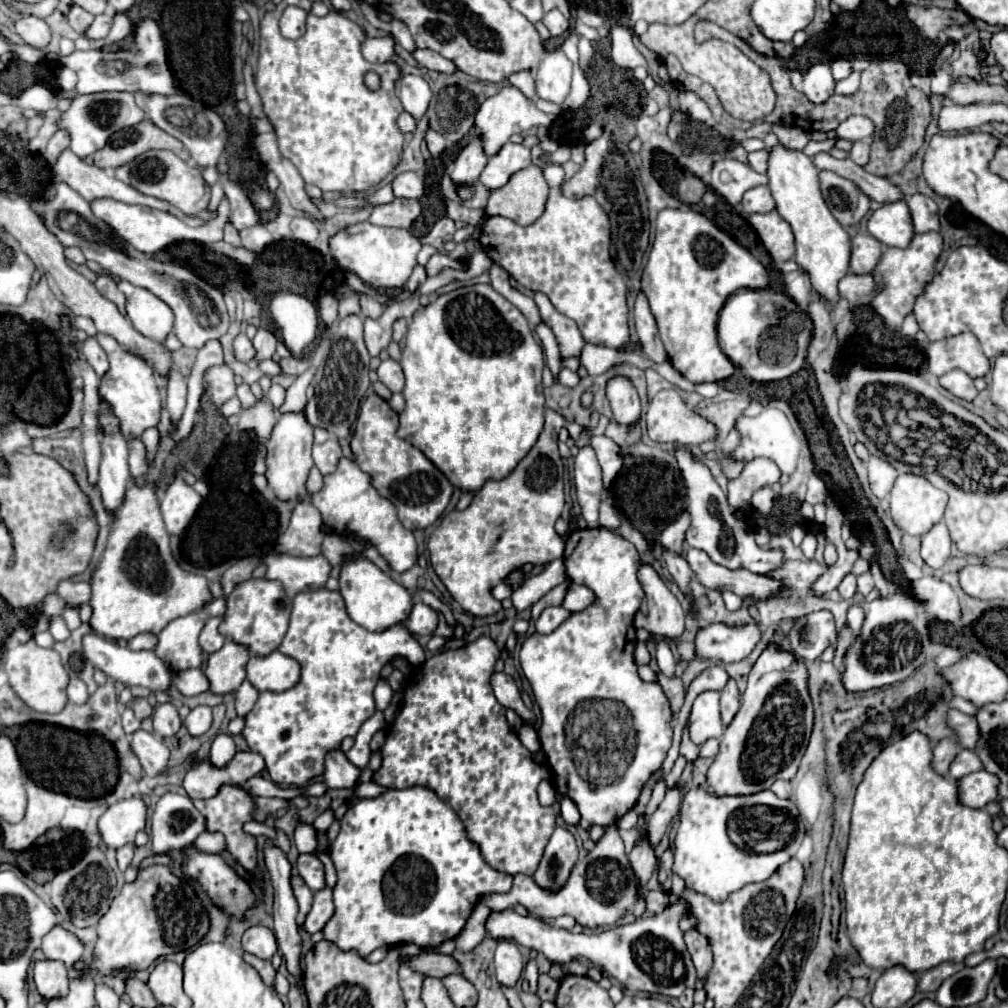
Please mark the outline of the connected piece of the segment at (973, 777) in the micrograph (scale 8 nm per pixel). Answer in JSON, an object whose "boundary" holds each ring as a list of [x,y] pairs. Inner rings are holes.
{"boundary":[[[986,770],[966,774],[958,780],[958,802],[968,808],[984,808],[998,796],[998,778]]]}

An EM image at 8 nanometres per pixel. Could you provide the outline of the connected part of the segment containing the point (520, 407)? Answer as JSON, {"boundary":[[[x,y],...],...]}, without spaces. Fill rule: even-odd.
{"boundary":[[[472,284],[472,286],[452,290],[448,294],[438,296],[428,306],[416,310],[416,314],[412,316],[412,322],[408,324],[400,364],[402,364],[402,370],[404,370],[404,376],[406,376],[406,386],[402,390],[404,400],[406,400],[406,410],[400,414],[398,436],[408,440],[420,452],[424,452],[424,456],[428,460],[432,460],[456,488],[478,492],[486,480],[506,478],[516,468],[516,464],[530,452],[530,448],[536,444],[536,440],[540,436],[540,430],[544,426],[544,394],[542,394],[544,352],[542,352],[540,344],[534,340],[532,330],[530,330],[528,320],[524,318],[524,314],[514,304],[510,304],[502,294],[498,294],[490,284]]]}

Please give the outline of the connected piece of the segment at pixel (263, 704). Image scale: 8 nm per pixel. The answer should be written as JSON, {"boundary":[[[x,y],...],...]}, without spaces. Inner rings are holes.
{"boundary":[[[326,588],[314,592],[300,592],[298,596],[294,596],[290,626],[278,650],[300,662],[302,680],[294,688],[284,692],[260,692],[256,706],[246,716],[242,736],[252,752],[262,754],[274,782],[298,786],[320,776],[324,772],[326,752],[340,748],[340,742],[346,736],[354,736],[362,722],[376,712],[372,690],[380,680],[380,670],[384,664],[388,664],[394,656],[406,656],[408,662],[412,662],[414,666],[424,662],[422,646],[404,626],[392,626],[380,634],[372,634],[348,616],[342,594],[330,592]]]}

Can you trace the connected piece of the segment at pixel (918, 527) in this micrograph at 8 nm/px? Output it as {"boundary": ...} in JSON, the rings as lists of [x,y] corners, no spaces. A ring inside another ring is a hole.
{"boundary":[[[914,474],[898,476],[896,484],[890,492],[892,520],[902,532],[906,532],[910,536],[924,536],[936,522],[940,522],[946,504],[948,504],[948,494],[934,488],[926,478],[914,476]]]}

